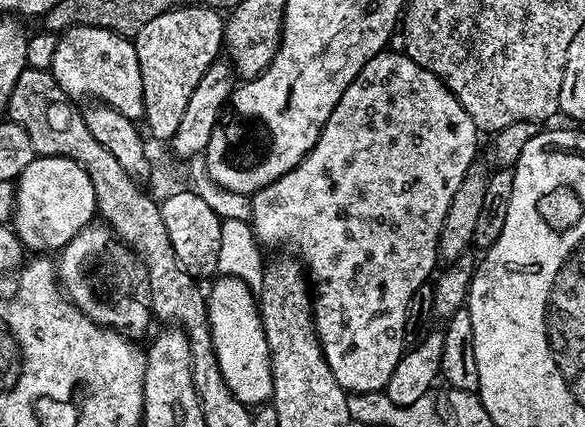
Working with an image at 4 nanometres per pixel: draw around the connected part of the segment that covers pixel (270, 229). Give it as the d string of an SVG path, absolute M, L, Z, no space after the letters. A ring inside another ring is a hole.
M390 52L378 53L372 59L368 59L368 63L364 63L360 75L356 75L356 79L352 79L352 83L344 91L344 95L340 95L340 103L336 103L328 123L324 123L320 131L320 139L316 139L312 151L306 153L306 158L296 167L292 167L292 171L280 175L280 179L256 190L250 197L249 224L259 246L278 249L281 245L287 245L291 249L287 250L305 266L309 276L313 278L314 329L318 332L322 354L336 383L348 394L385 390L392 371L400 363L404 354L402 344L408 340L405 317L409 310L409 301L418 287L431 280L435 272L434 264L439 264L438 236L444 223L444 214L448 212L448 203L452 203L452 195L456 195L468 167L480 153L480 127L474 122L472 115L468 115L468 111L462 109L454 92L439 77L432 75L432 71L420 67L411 57L407 57L405 52Z

